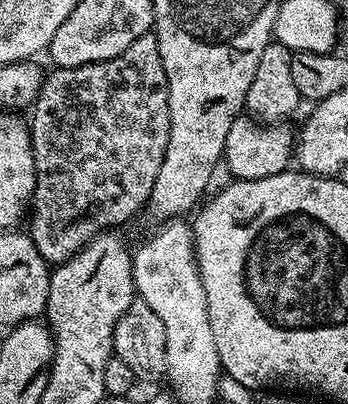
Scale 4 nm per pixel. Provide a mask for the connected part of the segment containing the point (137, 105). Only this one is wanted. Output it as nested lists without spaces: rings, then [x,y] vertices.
[[[147,34],[138,38],[122,54],[110,58],[108,61],[99,61],[97,64],[74,66],[73,68],[53,67],[45,75],[42,90],[38,94],[36,103],[30,109],[30,131],[32,134],[32,153],[34,154],[34,166],[36,167],[36,189],[32,192],[30,205],[30,220],[32,216],[32,228],[30,235],[34,246],[38,246],[38,254],[49,264],[55,266],[66,262],[74,254],[78,254],[80,248],[102,233],[119,229],[119,224],[127,222],[131,216],[141,215],[142,209],[150,198],[150,190],[154,190],[154,178],[158,178],[158,170],[162,166],[162,158],[166,158],[166,146],[170,142],[170,102],[168,101],[168,83],[166,82],[166,70],[162,66],[162,54],[158,54],[158,42],[155,35]]]

